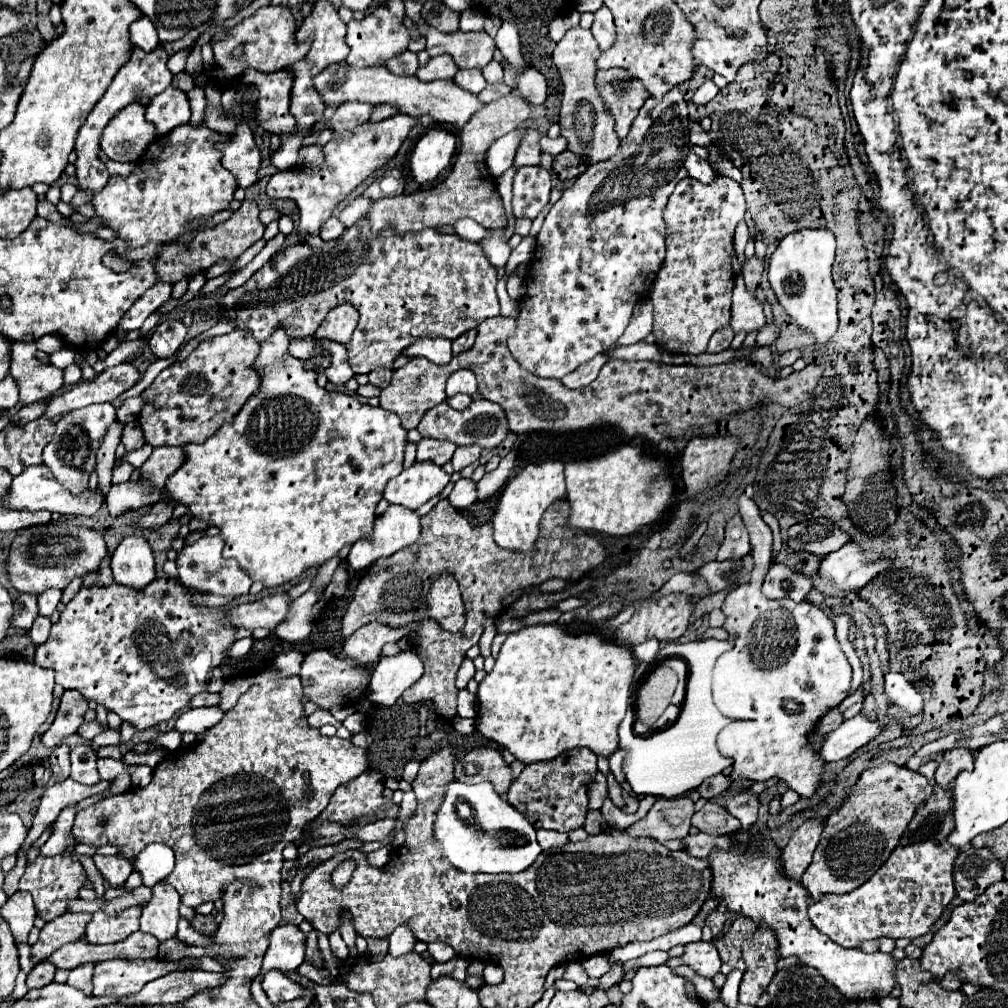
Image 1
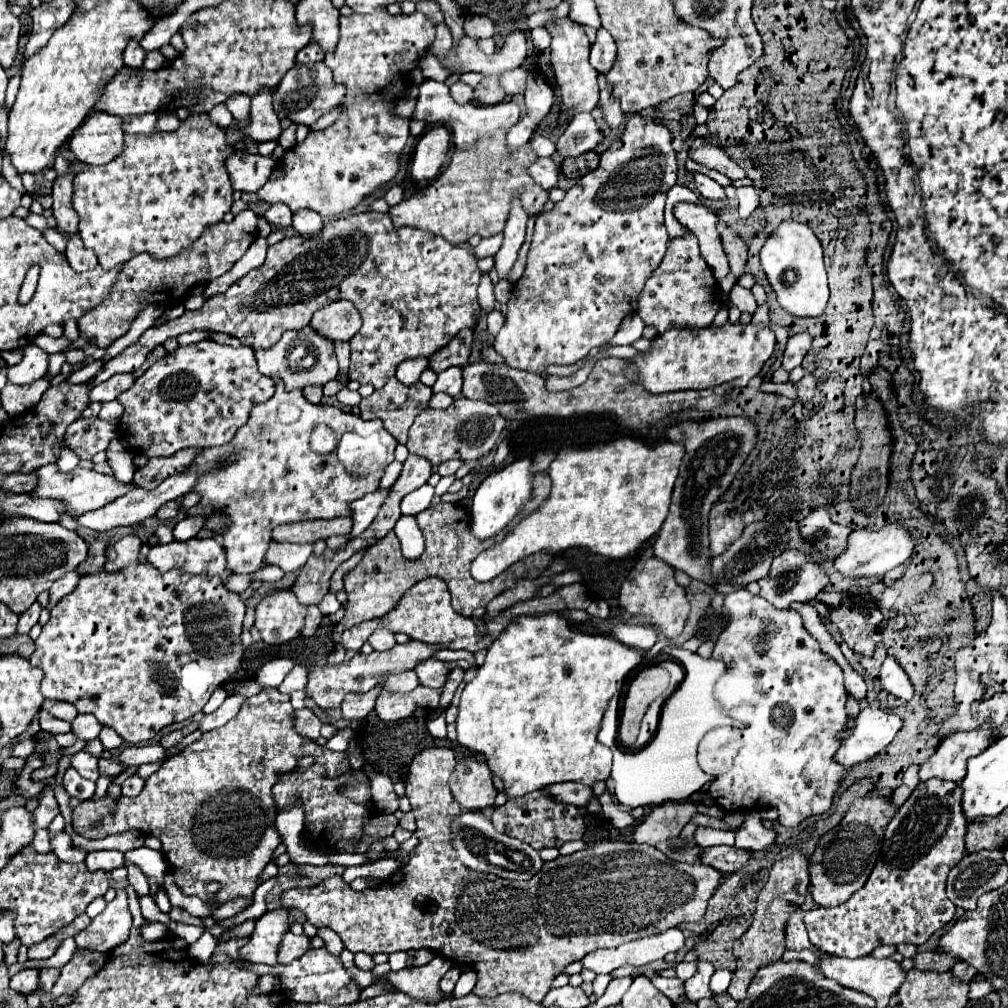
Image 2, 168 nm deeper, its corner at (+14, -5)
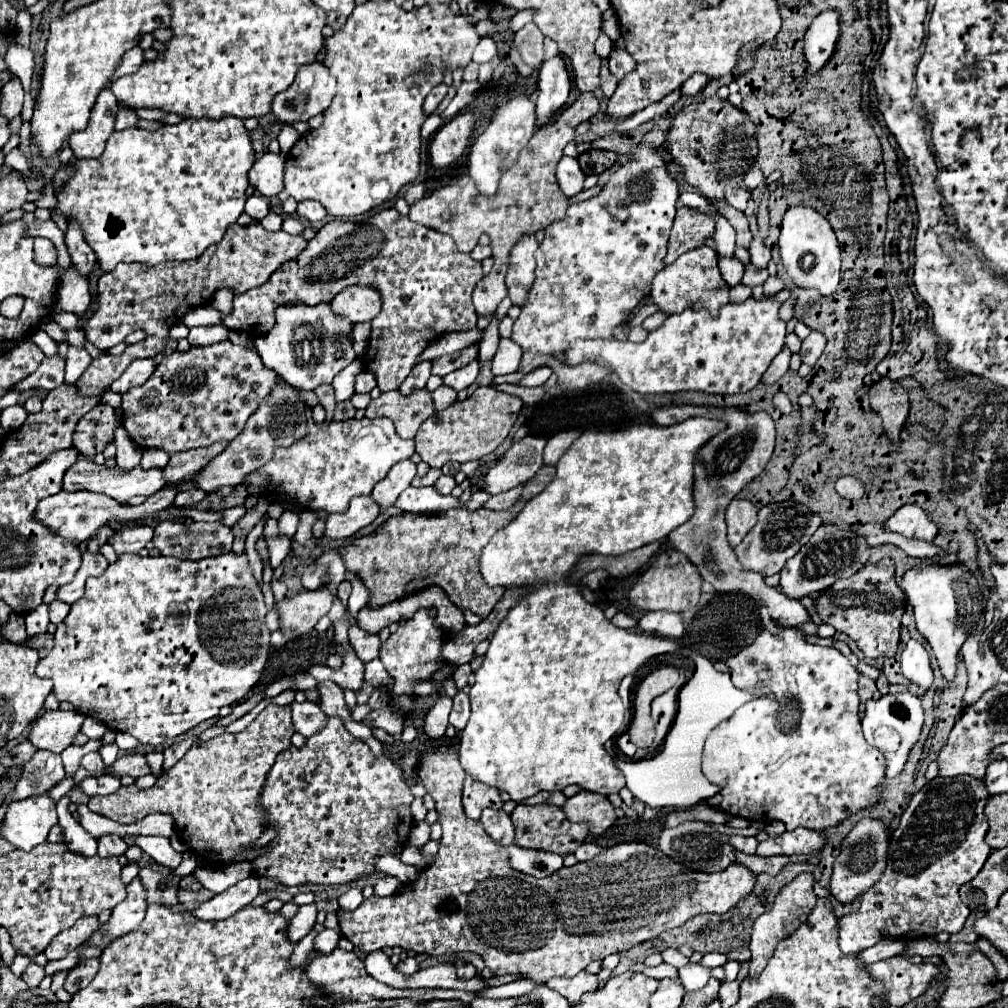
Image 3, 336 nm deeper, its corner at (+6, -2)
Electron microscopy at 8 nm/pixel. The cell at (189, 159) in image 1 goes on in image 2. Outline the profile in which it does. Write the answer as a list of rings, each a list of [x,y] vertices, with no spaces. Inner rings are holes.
[[[195,113],[195,115],[189,115],[181,125],[179,129],[175,131],[169,131],[169,133],[151,133],[151,135],[125,135],[125,149],[121,151],[121,155],[117,155],[113,161],[109,161],[107,165],[99,165],[99,167],[85,167],[83,171],[79,171],[73,179],[73,209],[77,211],[79,215],[79,233],[81,233],[81,239],[83,239],[83,245],[87,249],[93,249],[97,259],[99,259],[99,265],[109,271],[125,261],[129,261],[131,257],[139,255],[139,253],[149,253],[151,257],[159,257],[159,259],[169,259],[169,257],[175,257],[179,255],[183,249],[191,247],[191,243],[201,237],[201,233],[205,229],[209,229],[209,225],[215,225],[219,221],[223,221],[223,215],[229,213],[231,205],[233,205],[233,187],[231,187],[231,181],[229,181],[229,173],[225,169],[225,161],[229,159],[229,155],[233,155],[233,145],[227,143],[227,137],[225,137],[225,131],[215,125],[209,115],[205,113]]]

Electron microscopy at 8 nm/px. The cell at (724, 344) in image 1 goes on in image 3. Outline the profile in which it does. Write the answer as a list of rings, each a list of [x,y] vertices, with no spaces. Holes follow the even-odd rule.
[[[737,284],[737,286],[733,286],[733,288],[731,288],[731,298],[729,298],[729,302],[731,302],[731,304],[745,302],[749,296],[751,296],[751,288]]]

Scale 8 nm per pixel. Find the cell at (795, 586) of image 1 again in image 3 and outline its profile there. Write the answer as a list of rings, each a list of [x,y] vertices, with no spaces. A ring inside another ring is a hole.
[[[821,526],[801,550],[787,560],[781,570],[781,592],[789,598],[801,600],[803,596],[815,596],[835,584],[839,578],[849,578],[861,570],[869,558],[869,546],[863,536],[847,532],[835,526]]]

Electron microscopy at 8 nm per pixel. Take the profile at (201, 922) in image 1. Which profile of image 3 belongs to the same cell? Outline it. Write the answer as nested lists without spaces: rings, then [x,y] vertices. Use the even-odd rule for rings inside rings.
[[[201,888],[199,892],[185,892],[185,890],[179,890],[179,902],[185,906],[185,908],[197,908],[201,902],[209,900],[213,896],[213,892]]]

